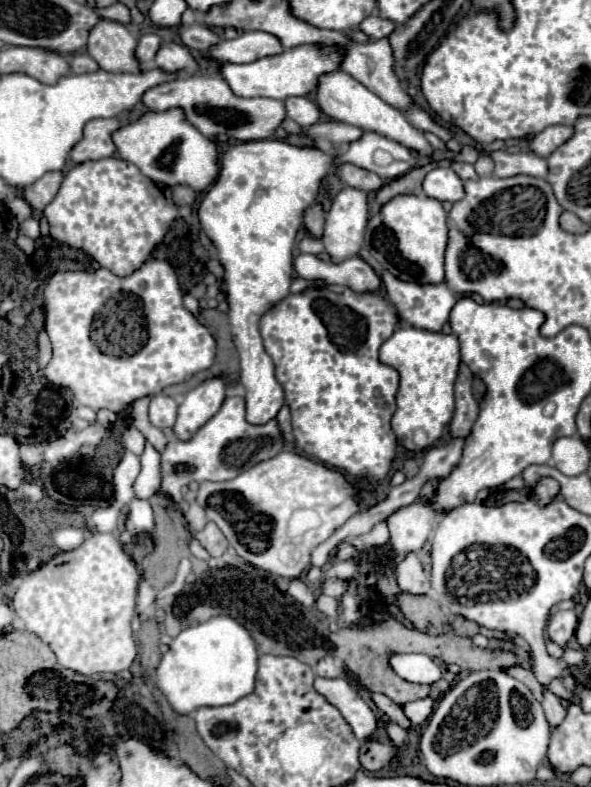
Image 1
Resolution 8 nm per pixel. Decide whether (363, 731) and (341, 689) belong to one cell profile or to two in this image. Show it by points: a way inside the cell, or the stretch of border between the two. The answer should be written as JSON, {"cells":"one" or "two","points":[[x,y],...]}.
{"cells":"one","points":[[365,729],[362,713],[353,706]]}

